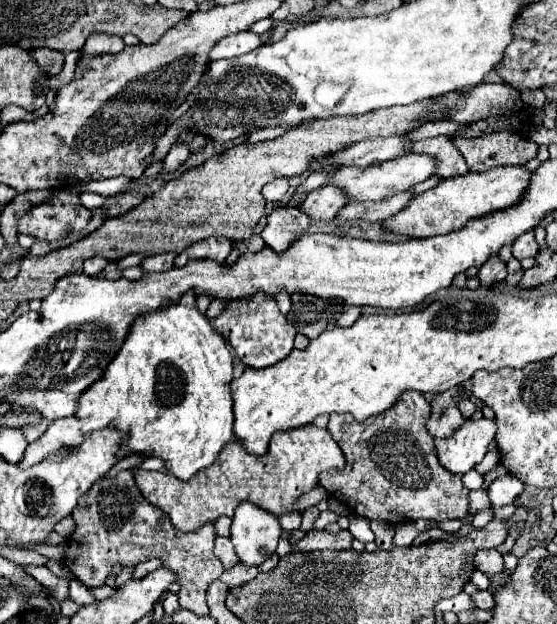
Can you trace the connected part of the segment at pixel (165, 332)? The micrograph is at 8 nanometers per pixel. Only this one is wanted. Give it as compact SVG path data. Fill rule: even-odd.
M187 290L185 296L181 296L175 304L139 316L133 322L121 350L105 368L101 378L95 380L79 396L77 412L71 418L51 422L47 432L39 440L29 444L19 464L23 468L29 468L49 454L55 454L63 448L79 446L85 434L101 430L105 426L115 426L127 434L119 458L133 452L141 452L145 456L159 456L165 460L165 470L181 480L189 480L197 470L213 464L221 448L227 442L235 440L233 400L229 390L229 384L233 380L233 366L231 366L233 358L225 346L225 338L213 328L211 320L199 312L195 300L197 294L193 290Z

